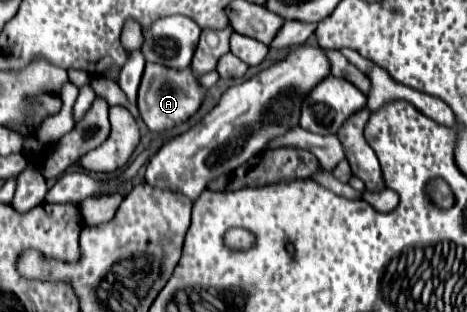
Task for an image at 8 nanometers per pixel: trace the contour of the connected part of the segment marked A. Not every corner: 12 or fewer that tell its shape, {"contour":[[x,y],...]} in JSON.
{"contour":[[146,63],[138,109],[152,133],[202,105],[192,69]]}

